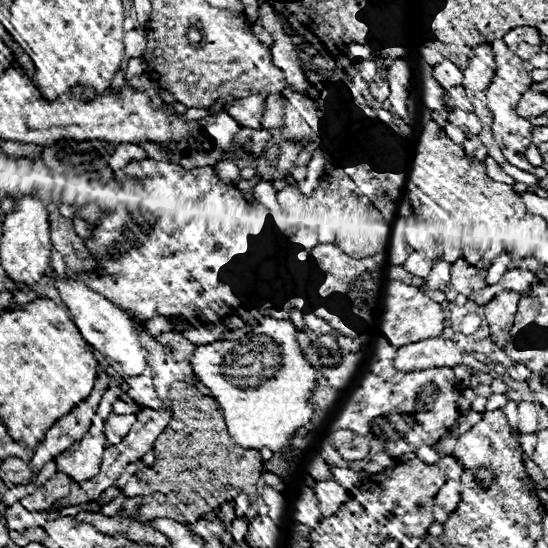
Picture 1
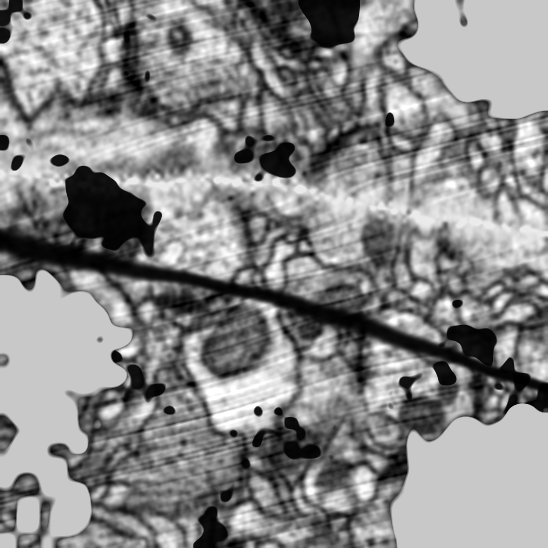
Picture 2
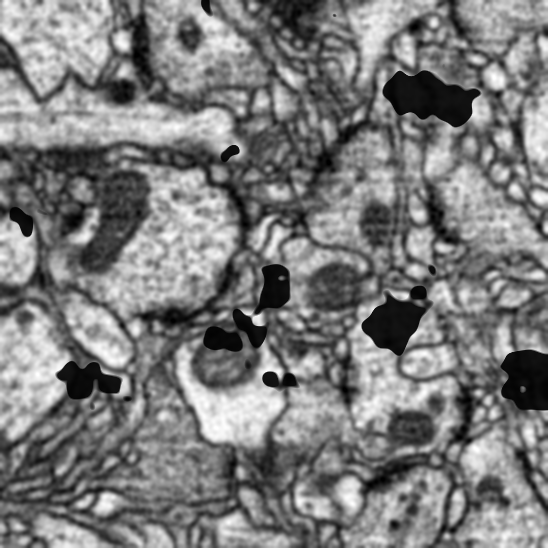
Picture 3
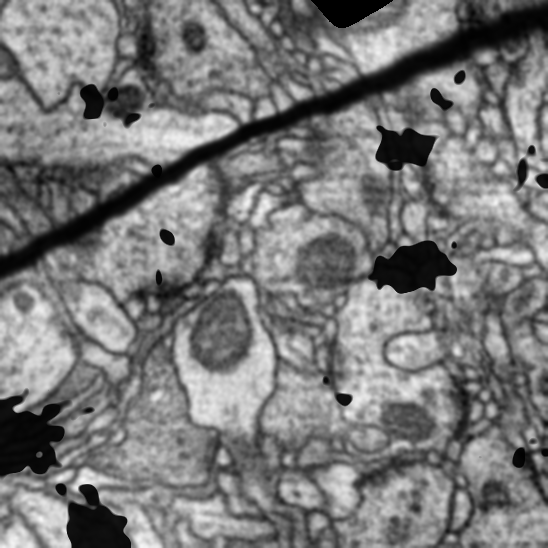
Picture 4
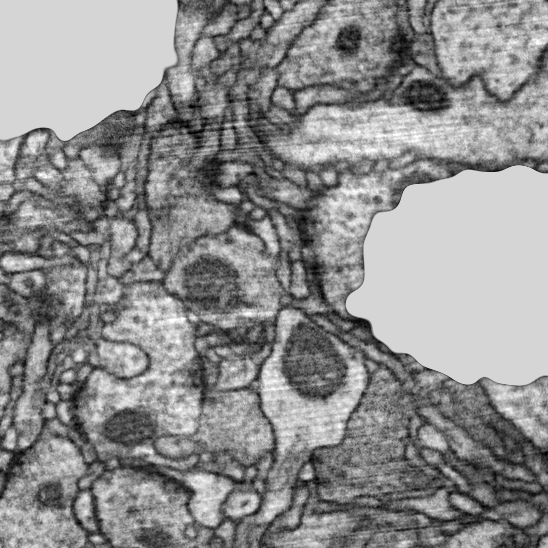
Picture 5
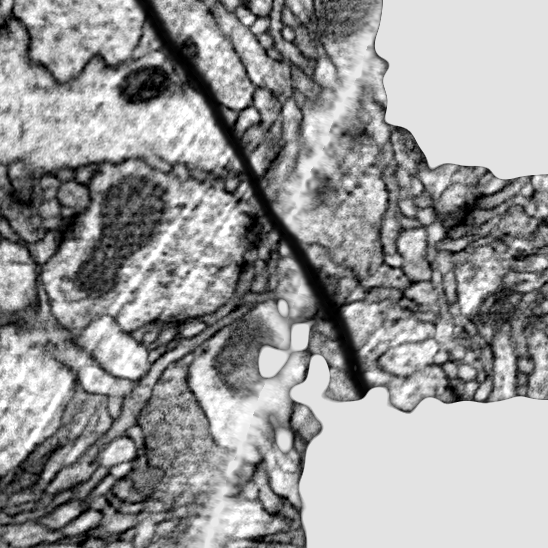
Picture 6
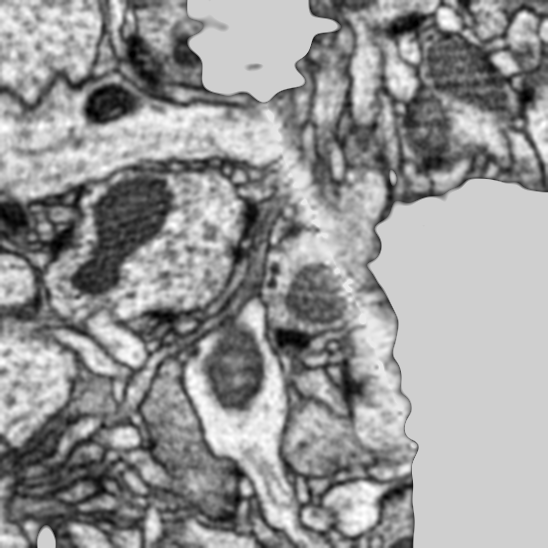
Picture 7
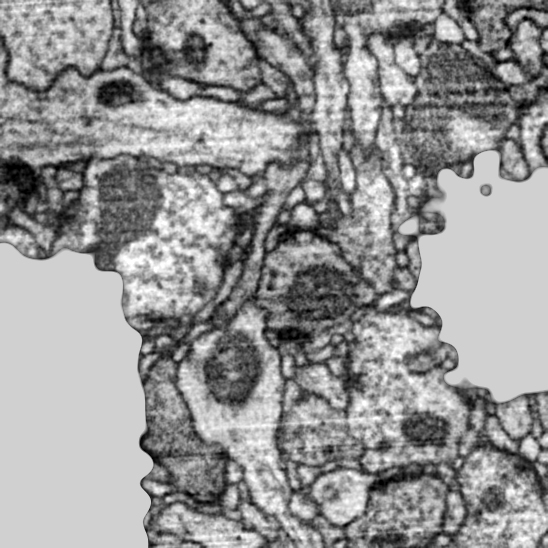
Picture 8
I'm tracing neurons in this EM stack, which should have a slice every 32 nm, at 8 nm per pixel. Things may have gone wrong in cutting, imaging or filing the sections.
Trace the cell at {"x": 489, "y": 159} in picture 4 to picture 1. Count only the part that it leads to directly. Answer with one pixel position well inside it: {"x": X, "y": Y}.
{"x": 476, "y": 151}

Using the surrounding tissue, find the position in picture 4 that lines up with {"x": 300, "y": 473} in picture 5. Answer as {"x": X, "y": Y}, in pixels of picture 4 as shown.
{"x": 228, "y": 458}

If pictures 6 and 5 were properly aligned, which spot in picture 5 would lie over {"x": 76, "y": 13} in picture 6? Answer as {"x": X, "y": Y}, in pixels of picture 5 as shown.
{"x": 497, "y": 35}

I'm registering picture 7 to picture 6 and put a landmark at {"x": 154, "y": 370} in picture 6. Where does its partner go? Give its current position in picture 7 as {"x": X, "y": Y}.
{"x": 152, "y": 363}

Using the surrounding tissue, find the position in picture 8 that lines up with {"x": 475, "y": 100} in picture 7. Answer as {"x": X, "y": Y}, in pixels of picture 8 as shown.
{"x": 472, "y": 108}

